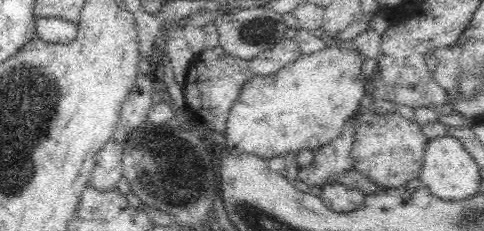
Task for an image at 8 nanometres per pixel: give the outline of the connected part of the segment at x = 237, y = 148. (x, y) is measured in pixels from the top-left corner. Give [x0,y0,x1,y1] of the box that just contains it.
[225,47,366,160]

